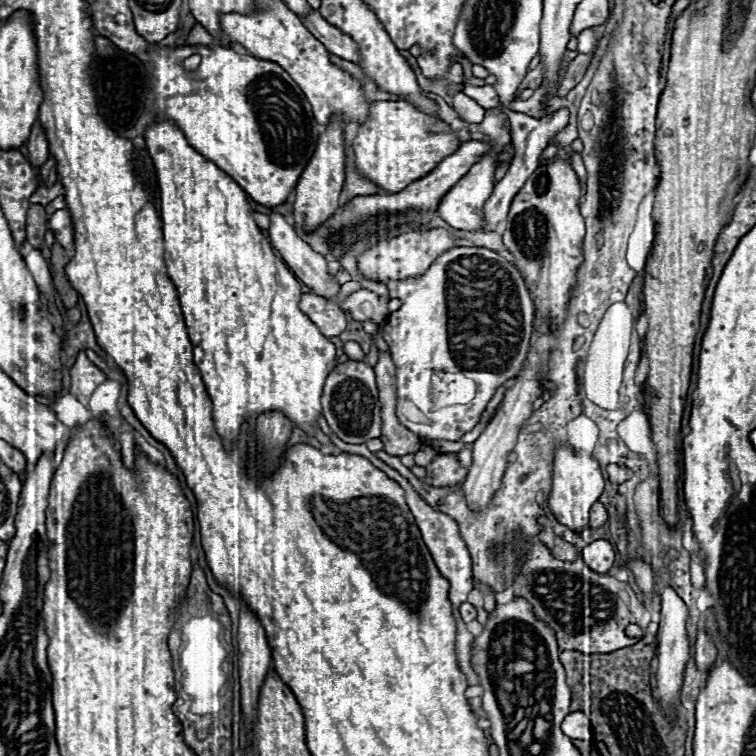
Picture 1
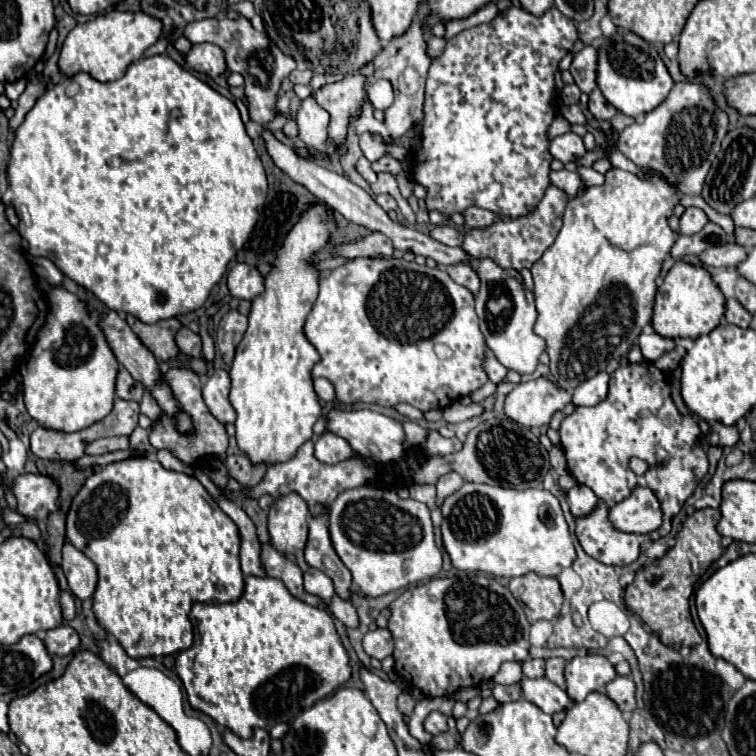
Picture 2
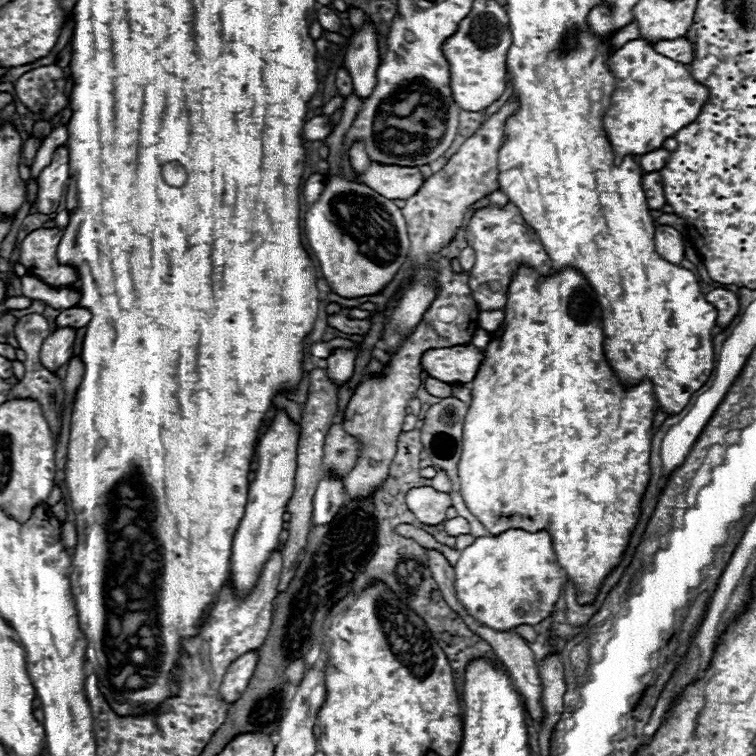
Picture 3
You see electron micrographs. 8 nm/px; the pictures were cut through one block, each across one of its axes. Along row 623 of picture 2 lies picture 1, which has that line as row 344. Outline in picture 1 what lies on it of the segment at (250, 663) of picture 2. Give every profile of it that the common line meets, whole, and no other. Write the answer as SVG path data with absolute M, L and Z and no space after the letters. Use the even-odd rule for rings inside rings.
M172 120L148 124L144 140L158 176L166 270L178 292L188 338L194 346L194 364L200 368L212 398L214 424L224 446L234 446L246 418L256 418L266 410L286 414L294 426L306 430L308 436L314 436L324 378L332 372L332 366L336 366L336 346L322 336L298 308L302 284L276 250L272 250L268 236L254 222L252 206L244 190L212 162L204 160Z

